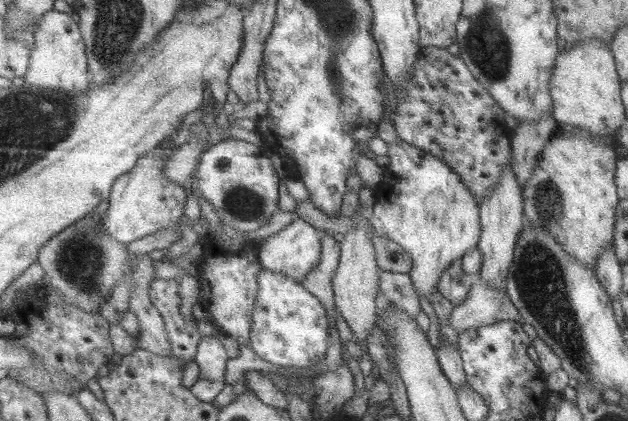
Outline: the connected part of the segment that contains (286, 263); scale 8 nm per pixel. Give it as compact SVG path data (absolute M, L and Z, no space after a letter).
M298 217L291 223L280 233L265 240L265 243L260 246L260 260L263 261L265 268L281 272L286 277L292 277L292 279L302 282L308 278L308 274L312 274L312 271L322 263L323 235L318 228L303 220L302 217Z

